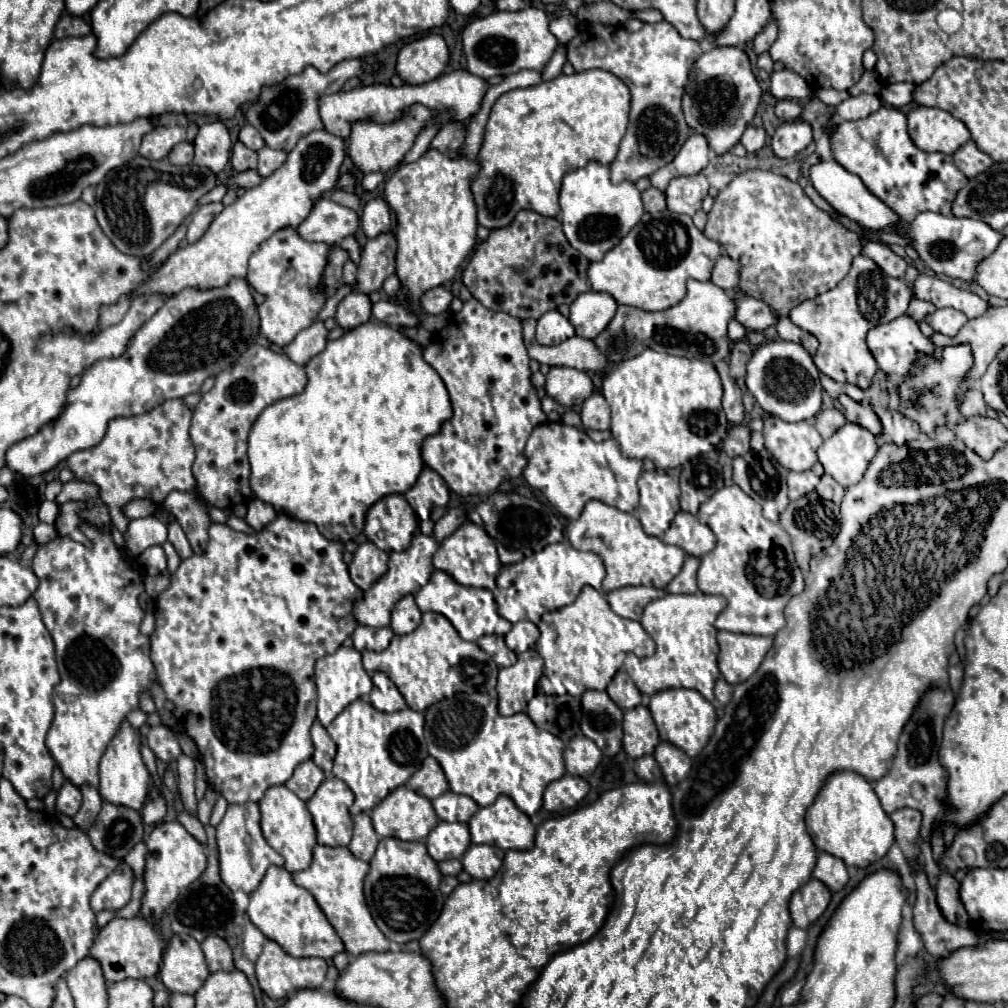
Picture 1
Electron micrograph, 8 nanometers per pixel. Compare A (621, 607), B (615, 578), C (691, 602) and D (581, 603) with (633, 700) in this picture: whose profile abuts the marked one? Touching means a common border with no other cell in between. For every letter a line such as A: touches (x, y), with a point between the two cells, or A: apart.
A: apart
B: apart
C: touches (633, 682)
D: touches (612, 678)

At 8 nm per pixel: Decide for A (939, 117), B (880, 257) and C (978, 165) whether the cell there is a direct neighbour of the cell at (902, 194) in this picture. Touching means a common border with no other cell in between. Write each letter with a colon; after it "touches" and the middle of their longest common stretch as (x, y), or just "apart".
A: touches (916, 145)
B: apart
C: touches (958, 168)

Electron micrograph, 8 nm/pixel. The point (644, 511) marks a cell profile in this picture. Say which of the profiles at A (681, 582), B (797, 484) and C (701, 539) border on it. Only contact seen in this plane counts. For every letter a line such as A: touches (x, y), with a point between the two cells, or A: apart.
A: apart
B: apart
C: touches (670, 524)

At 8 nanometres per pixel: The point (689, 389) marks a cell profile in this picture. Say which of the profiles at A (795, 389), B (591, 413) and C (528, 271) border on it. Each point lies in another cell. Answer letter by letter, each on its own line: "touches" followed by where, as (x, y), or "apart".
A: apart
B: touches (609, 407)
C: apart

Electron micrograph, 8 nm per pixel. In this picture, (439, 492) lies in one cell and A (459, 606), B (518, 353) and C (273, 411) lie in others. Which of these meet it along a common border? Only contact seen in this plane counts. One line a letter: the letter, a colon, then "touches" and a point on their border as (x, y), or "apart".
A: apart
B: touches (440, 477)
C: touches (415, 481)

